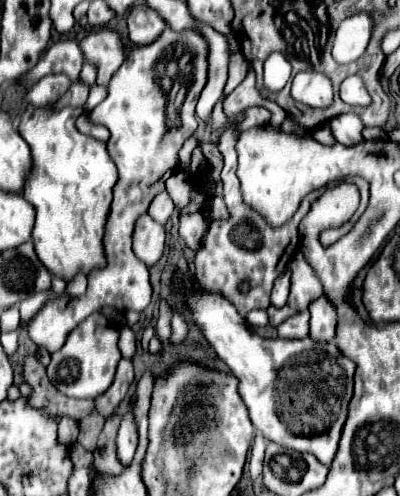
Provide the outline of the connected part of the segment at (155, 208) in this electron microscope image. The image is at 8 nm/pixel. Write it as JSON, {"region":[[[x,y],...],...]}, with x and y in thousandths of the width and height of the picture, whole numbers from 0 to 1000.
{"region":[[[413,385],[398,389],[398,393],[378,405],[378,413],[373,413],[373,433],[378,433],[393,450],[403,450],[403,454],[413,454],[413,450],[423,446],[423,438],[433,433],[433,425],[438,425],[438,413],[433,413],[423,389],[413,389]]]}

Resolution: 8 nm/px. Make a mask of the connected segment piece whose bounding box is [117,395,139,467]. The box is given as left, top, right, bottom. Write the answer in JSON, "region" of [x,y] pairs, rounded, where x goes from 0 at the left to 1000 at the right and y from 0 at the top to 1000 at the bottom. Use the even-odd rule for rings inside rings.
{"region":[[[343,796],[328,800],[323,808],[323,825],[303,845],[303,865],[293,877],[293,917],[303,925],[303,933],[318,942],[333,929],[343,893],[348,893],[348,873],[343,873],[343,853],[333,845],[333,821],[338,821],[338,804]]]}

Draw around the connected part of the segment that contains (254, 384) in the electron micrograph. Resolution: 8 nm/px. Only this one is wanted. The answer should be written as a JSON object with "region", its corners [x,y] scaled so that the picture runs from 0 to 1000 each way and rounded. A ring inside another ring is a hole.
{"region":[[[463,587],[463,595],[483,647],[598,764],[598,796],[623,825],[633,861],[713,905],[778,913],[808,938],[828,938],[883,796],[888,736],[843,708],[838,692],[783,692],[773,679],[723,688],[638,675],[593,623],[553,595],[523,595],[518,587]],[[743,716],[753,724],[738,724]],[[733,724],[738,732],[723,732]]]}

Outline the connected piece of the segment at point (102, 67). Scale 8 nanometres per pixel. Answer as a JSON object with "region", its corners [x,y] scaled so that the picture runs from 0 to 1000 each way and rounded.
{"region":[[[253,54],[213,71],[203,79],[203,103],[208,119],[243,139],[243,167],[258,175],[268,175],[283,147],[313,123],[308,71],[268,54]]]}

